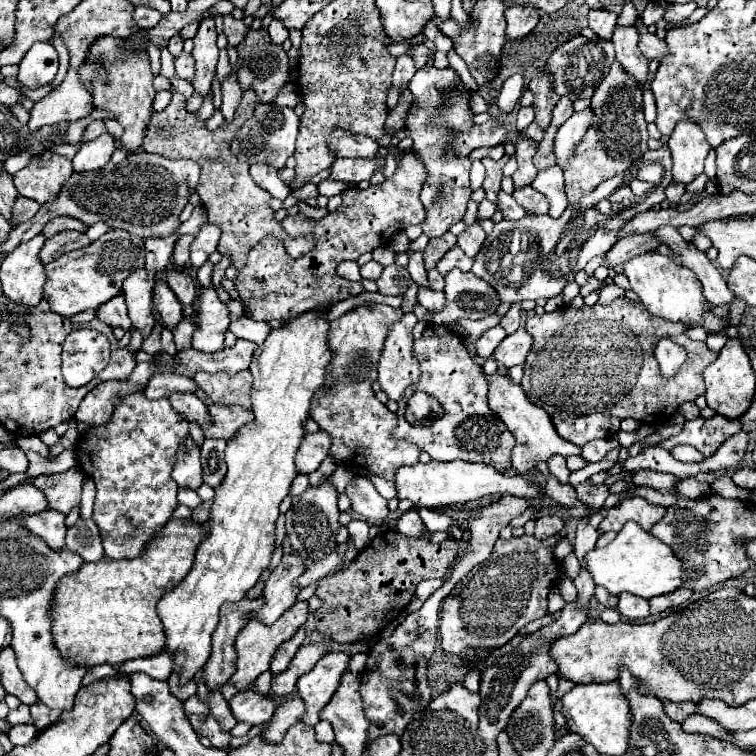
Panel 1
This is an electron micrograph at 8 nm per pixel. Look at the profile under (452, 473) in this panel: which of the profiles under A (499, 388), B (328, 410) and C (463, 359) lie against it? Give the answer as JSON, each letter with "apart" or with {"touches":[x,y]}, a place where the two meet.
{"A":{"touches":[519,473]},"B":{"touches":[403,466]},"C":{"touches":[472,462]}}

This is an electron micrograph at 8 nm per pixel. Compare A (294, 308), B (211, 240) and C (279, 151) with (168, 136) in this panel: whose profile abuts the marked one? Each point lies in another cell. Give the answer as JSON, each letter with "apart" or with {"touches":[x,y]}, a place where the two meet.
{"A":{"touches":[283,243]},"B":{"touches":[219,233]},"C":{"touches":[234,154]}}

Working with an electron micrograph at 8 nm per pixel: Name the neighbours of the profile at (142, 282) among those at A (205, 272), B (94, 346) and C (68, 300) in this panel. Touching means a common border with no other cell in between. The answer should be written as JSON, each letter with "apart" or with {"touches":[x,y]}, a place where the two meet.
{"A":"apart","B":"apart","C":{"touches":[128,275]}}

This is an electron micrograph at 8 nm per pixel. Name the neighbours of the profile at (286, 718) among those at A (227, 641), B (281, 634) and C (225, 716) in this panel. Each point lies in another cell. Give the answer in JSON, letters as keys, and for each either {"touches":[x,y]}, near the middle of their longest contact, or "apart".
{"A":"apart","B":"apart","C":"apart"}

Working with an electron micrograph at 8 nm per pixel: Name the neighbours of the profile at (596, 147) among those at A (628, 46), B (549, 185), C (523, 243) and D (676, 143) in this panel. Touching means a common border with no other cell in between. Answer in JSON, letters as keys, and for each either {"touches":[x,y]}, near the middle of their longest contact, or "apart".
{"A":{"touches":[630,75]},"B":{"touches":[564,186]},"C":{"touches":[609,178]},"D":"apart"}

